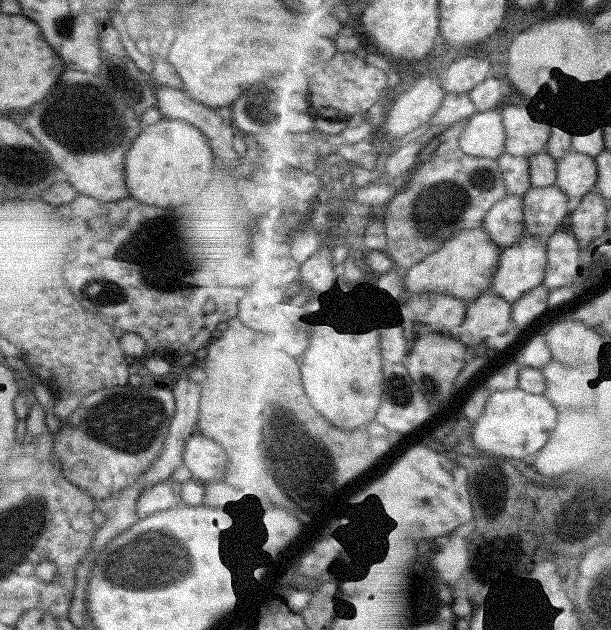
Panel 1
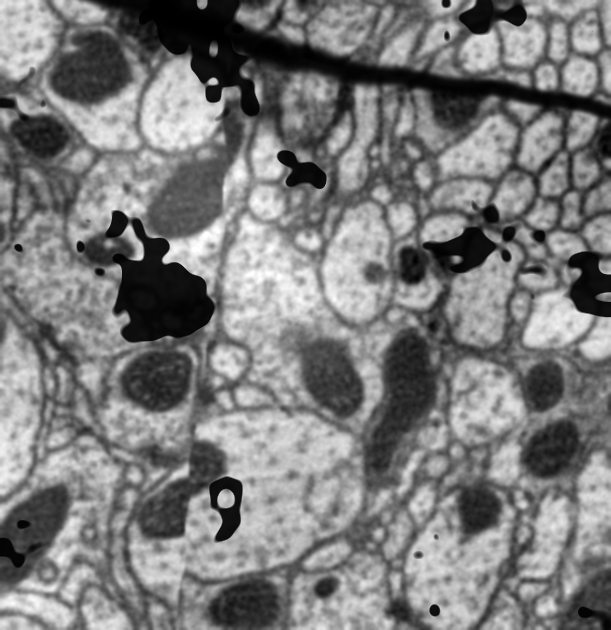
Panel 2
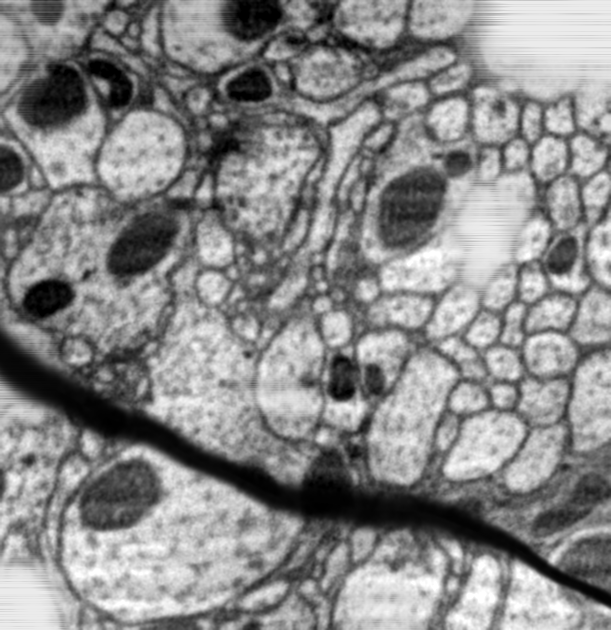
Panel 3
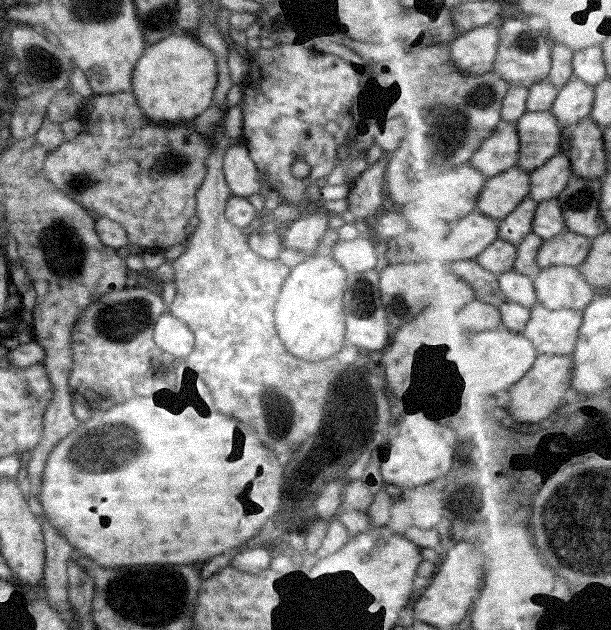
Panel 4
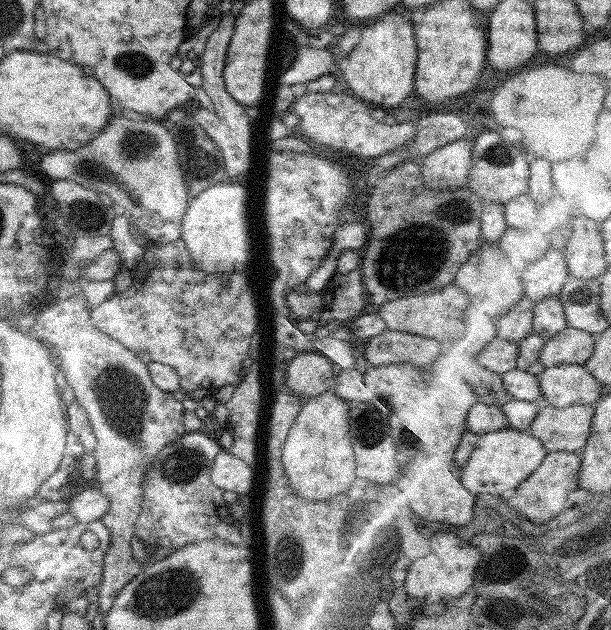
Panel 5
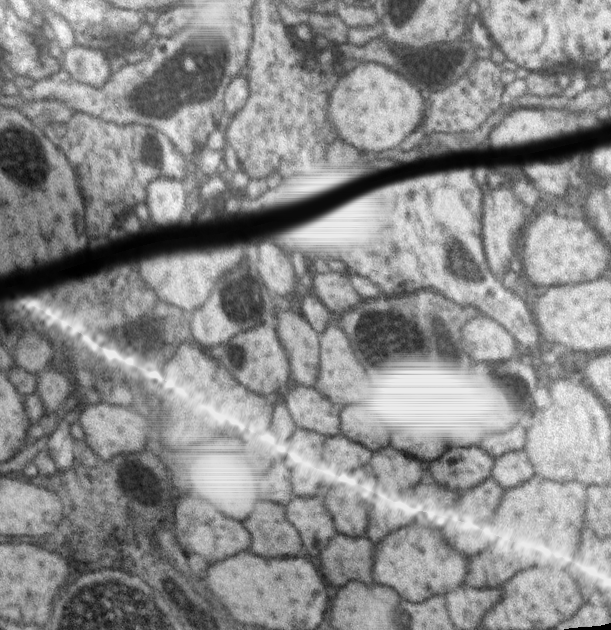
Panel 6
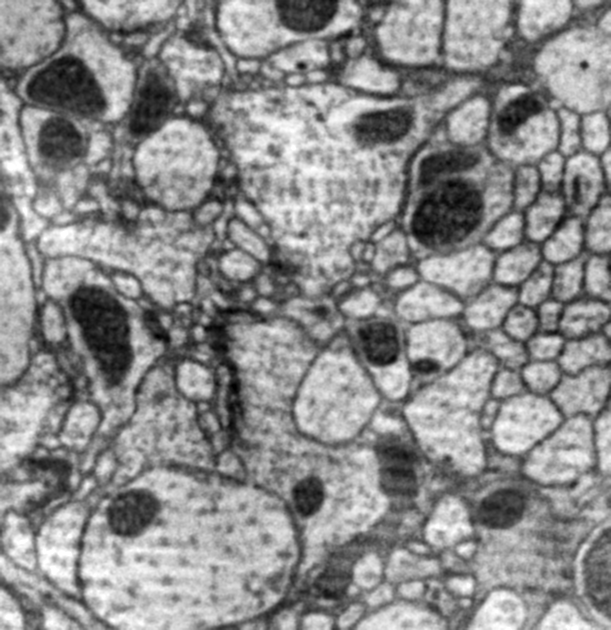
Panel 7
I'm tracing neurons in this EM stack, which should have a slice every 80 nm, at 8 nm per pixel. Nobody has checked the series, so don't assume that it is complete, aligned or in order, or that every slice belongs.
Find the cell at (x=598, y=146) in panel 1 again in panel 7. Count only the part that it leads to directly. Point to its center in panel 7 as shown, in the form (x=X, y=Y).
(x=596, y=134)

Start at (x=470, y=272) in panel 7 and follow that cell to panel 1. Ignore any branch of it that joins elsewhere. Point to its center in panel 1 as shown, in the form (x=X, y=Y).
(x=463, y=269)

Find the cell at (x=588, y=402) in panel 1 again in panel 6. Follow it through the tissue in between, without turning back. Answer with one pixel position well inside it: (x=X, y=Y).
(x=271, y=537)

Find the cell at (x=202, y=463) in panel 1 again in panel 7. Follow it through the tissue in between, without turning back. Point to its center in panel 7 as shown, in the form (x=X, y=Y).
(x=197, y=383)

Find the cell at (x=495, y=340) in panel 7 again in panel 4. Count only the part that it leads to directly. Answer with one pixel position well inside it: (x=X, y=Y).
(x=486, y=286)

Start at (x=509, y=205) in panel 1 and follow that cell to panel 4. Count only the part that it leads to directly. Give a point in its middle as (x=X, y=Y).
(x=501, y=152)

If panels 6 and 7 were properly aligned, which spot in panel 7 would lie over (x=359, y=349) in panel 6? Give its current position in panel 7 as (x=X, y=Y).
(x=445, y=242)

